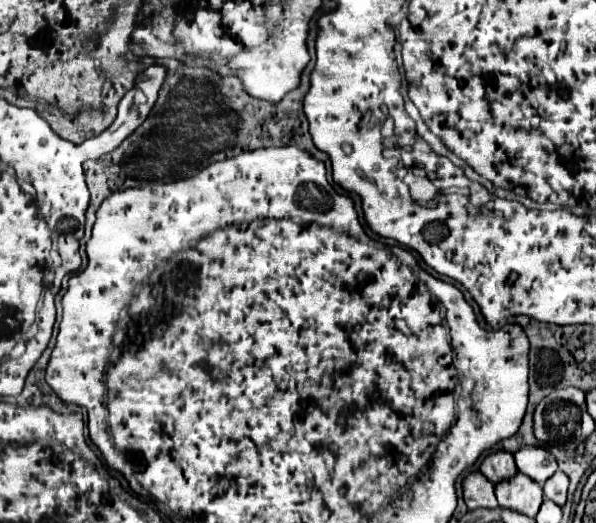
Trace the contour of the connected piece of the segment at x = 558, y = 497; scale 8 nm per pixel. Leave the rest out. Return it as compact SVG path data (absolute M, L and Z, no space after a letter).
M558 470L546 484L544 484L544 496L554 500L558 506L564 506L566 502L566 490L568 490L568 476Z

